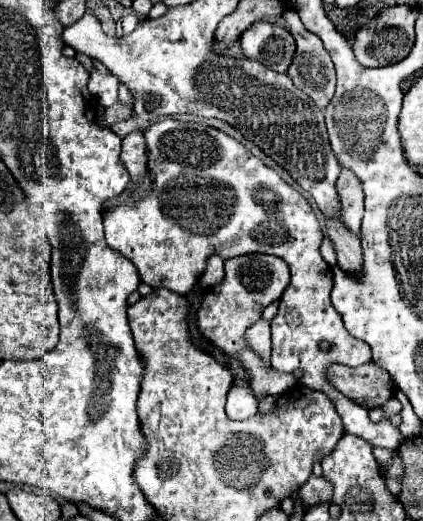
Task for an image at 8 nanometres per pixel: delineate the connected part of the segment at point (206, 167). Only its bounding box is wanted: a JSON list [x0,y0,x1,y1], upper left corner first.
[103,118,403,450]

